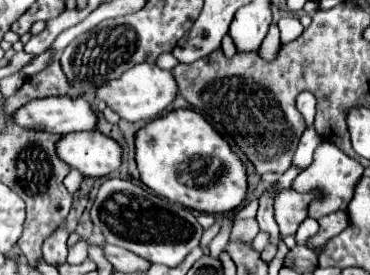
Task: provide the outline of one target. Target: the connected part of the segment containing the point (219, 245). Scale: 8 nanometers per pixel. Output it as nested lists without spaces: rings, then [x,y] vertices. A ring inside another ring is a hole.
[[[233,215],[223,217],[223,225],[219,233],[213,238],[209,244],[210,255],[212,257],[219,257],[220,253],[225,249],[229,238],[232,226]]]

